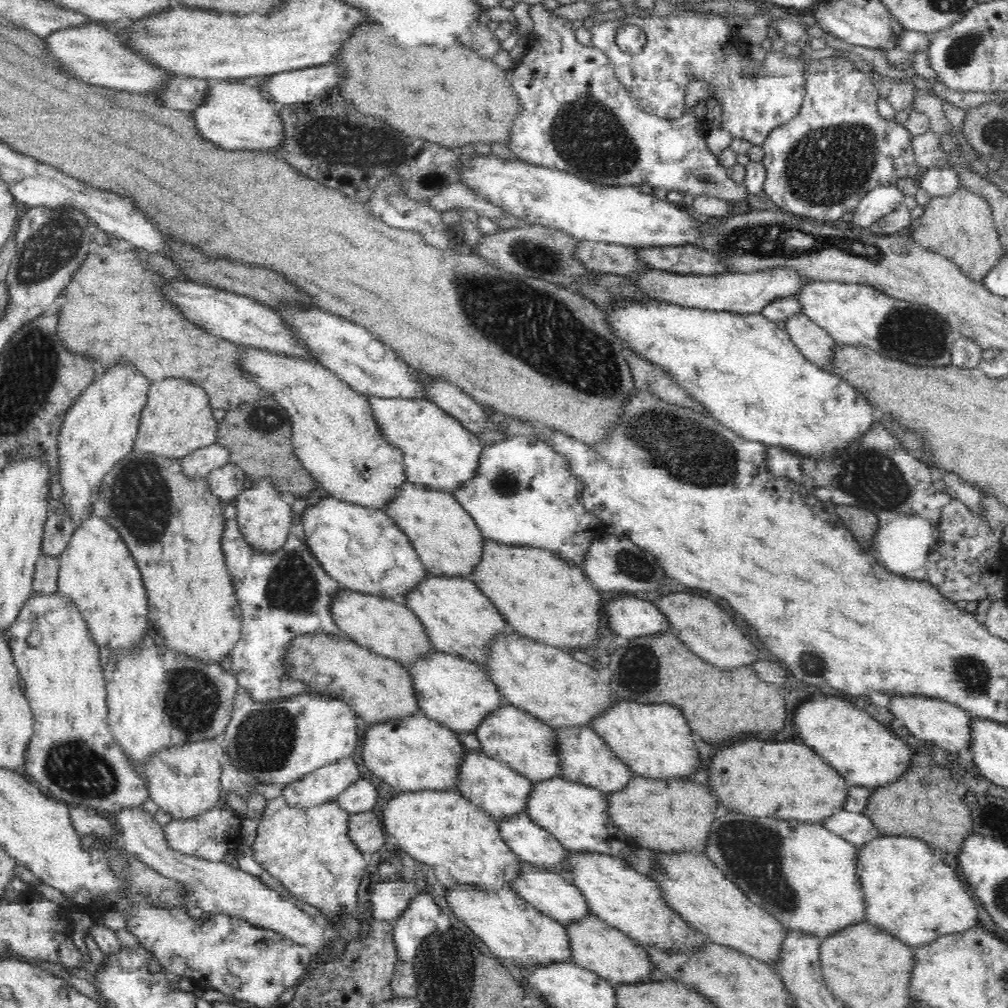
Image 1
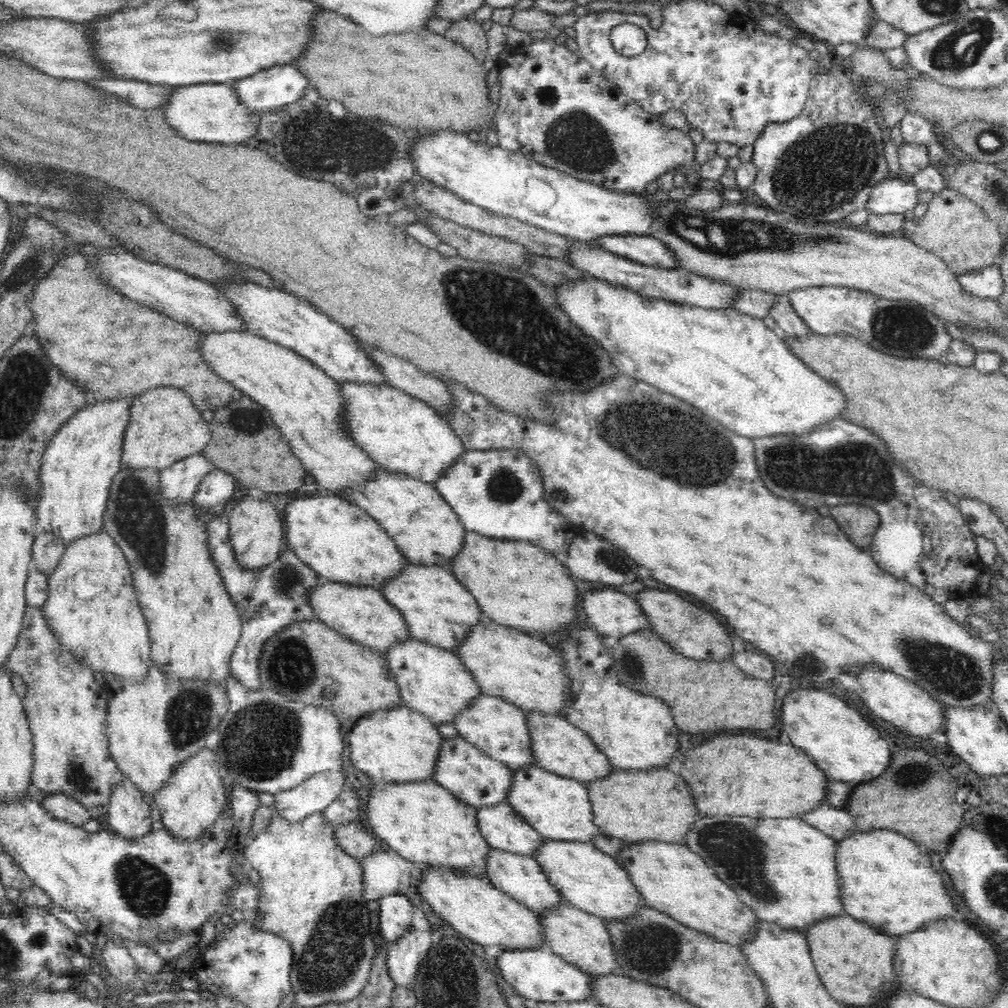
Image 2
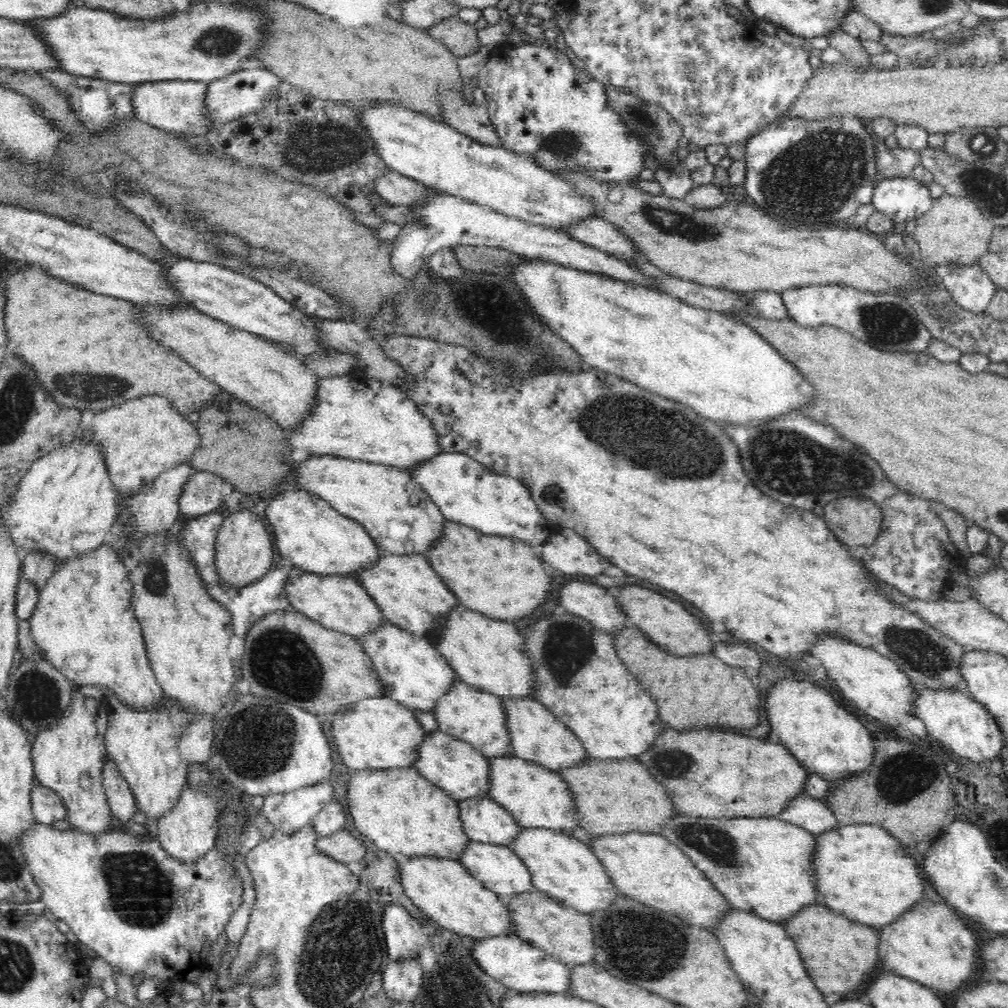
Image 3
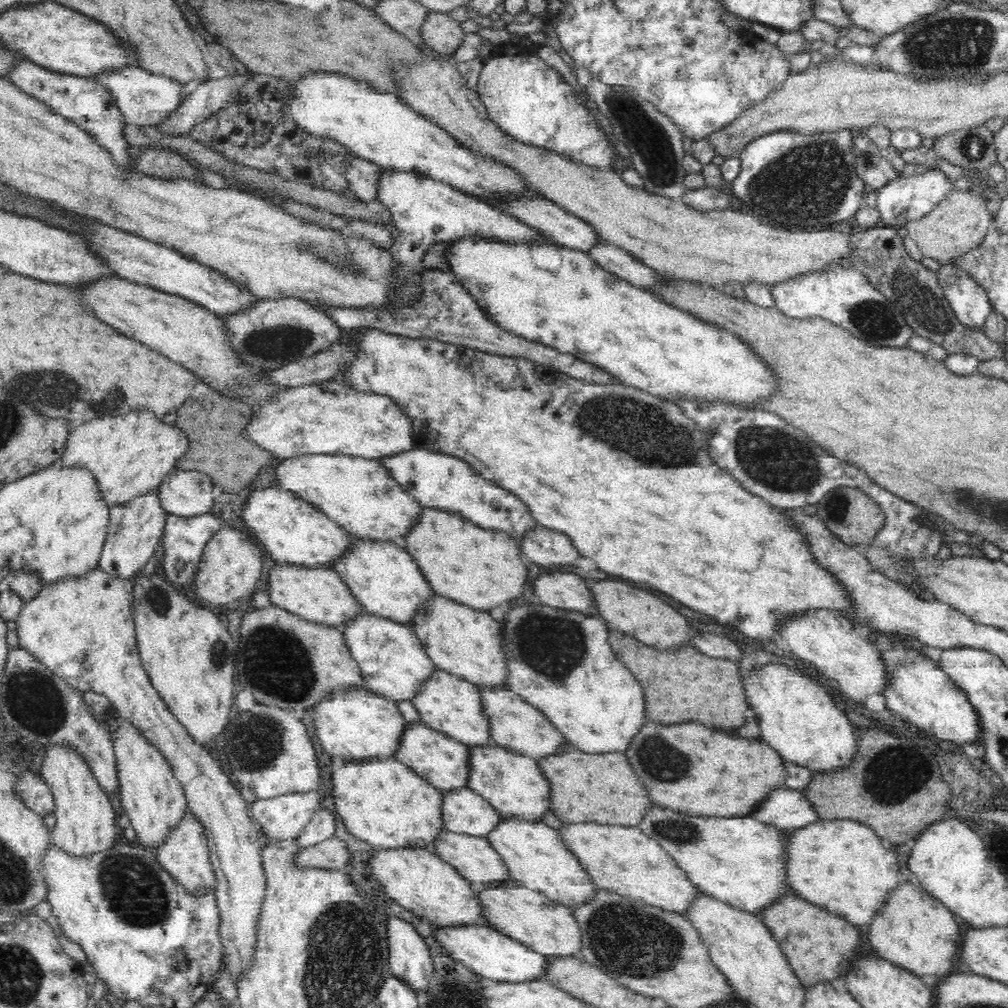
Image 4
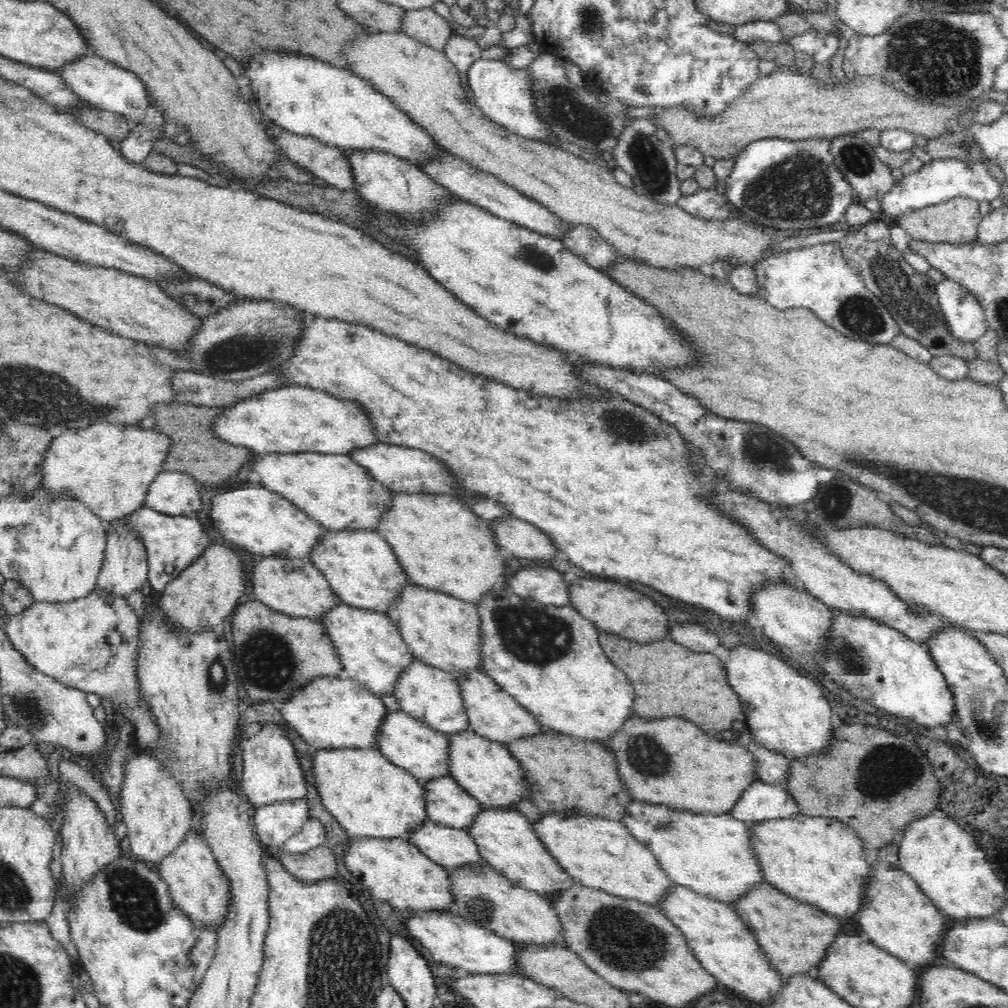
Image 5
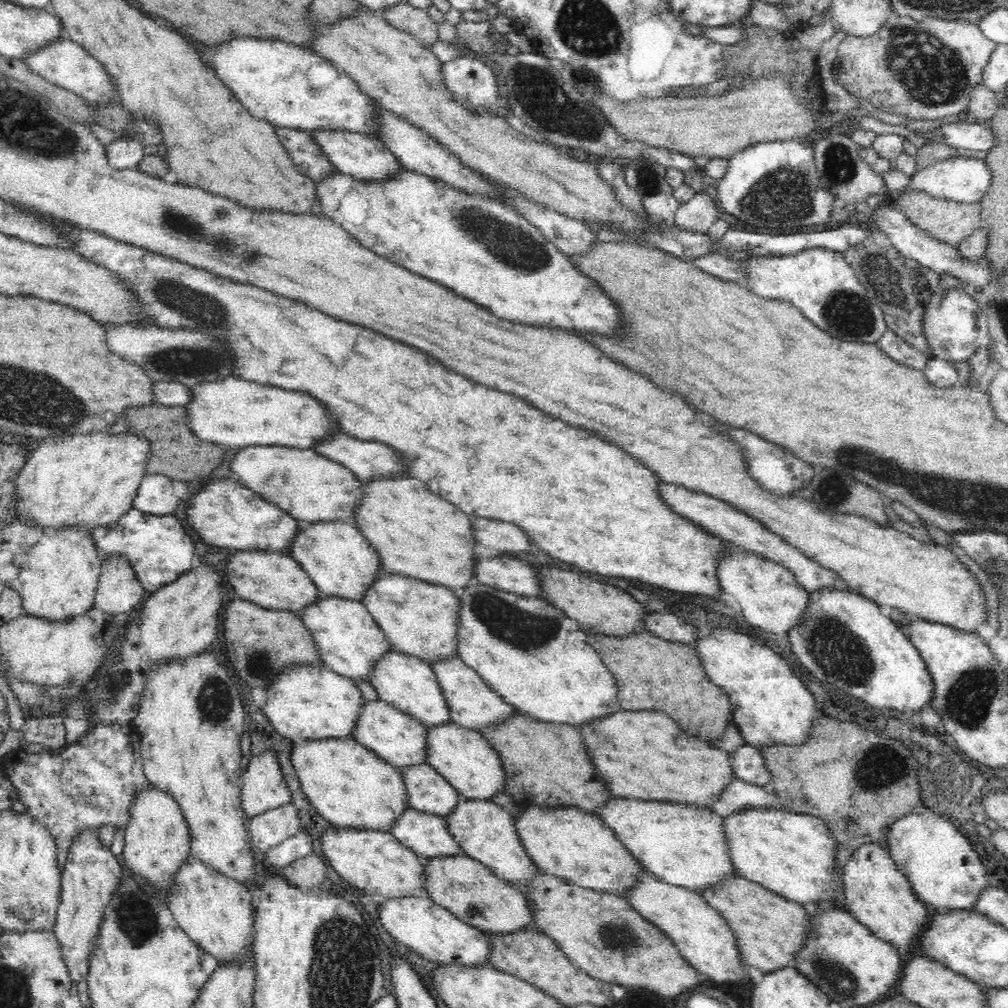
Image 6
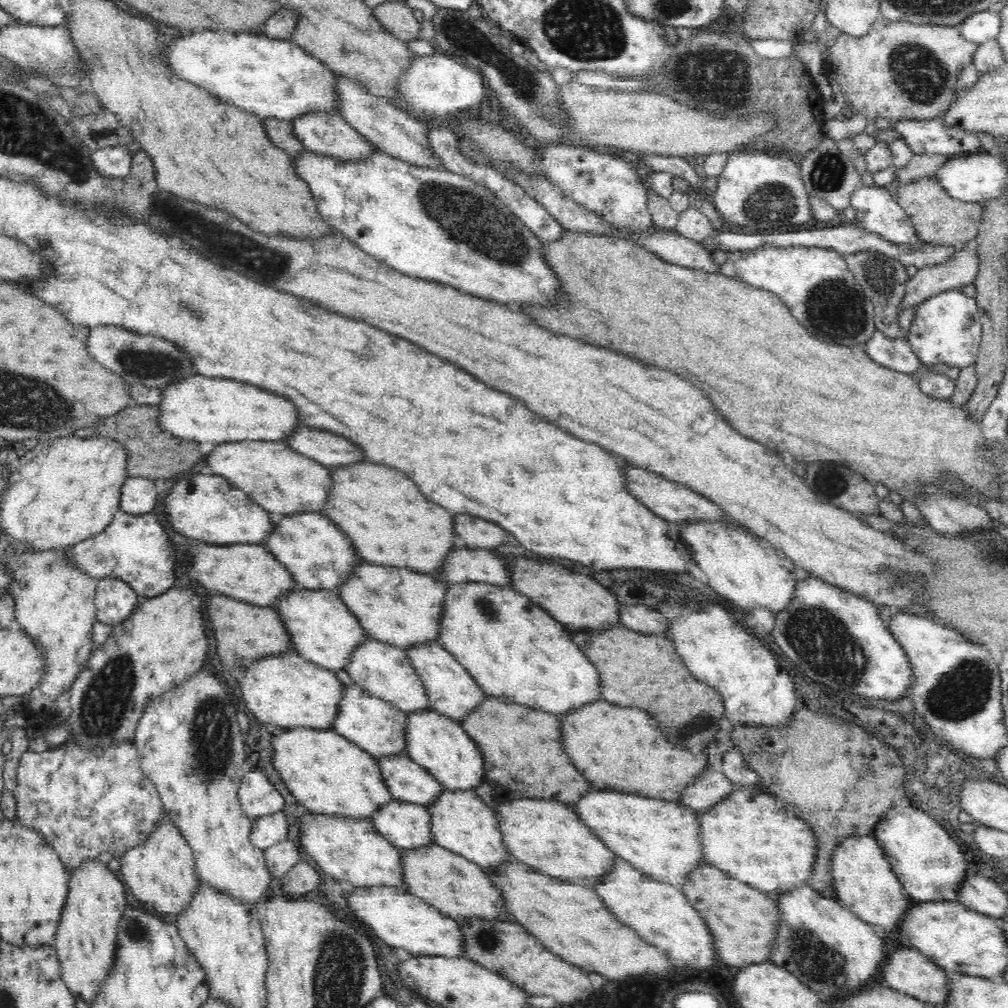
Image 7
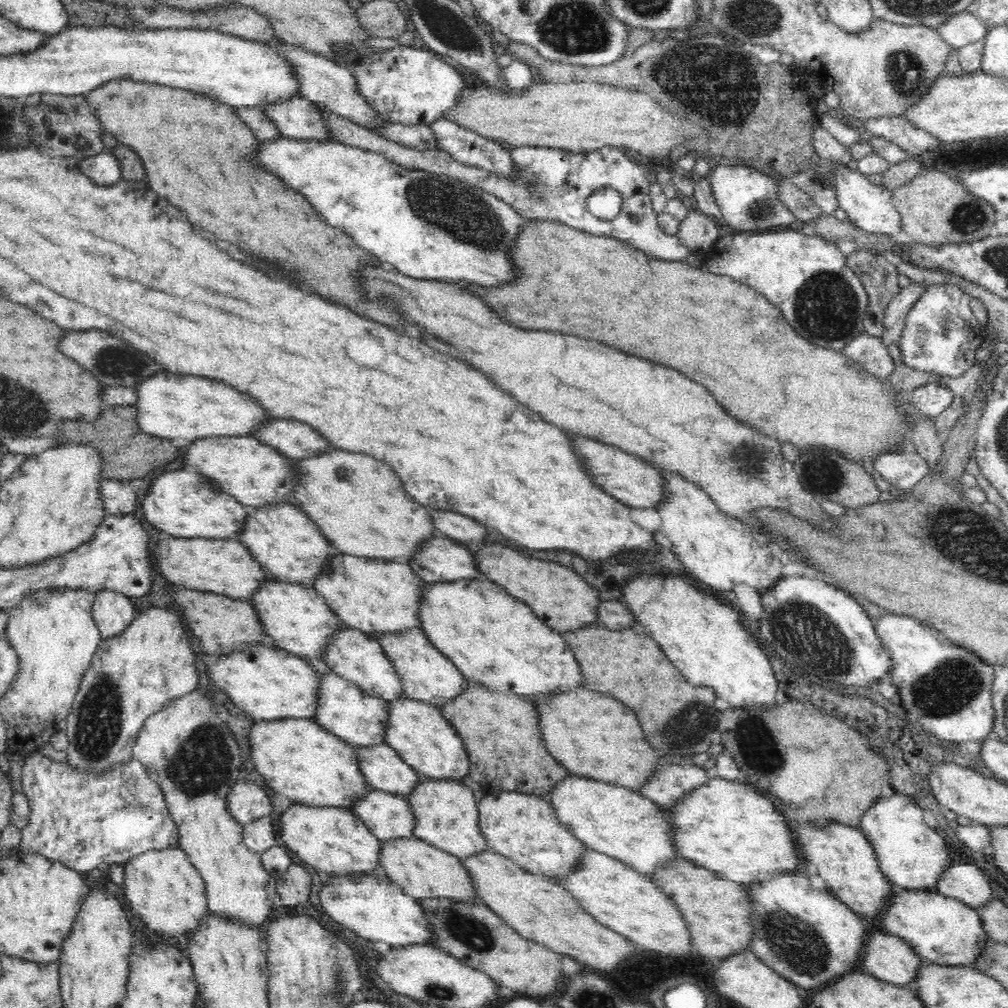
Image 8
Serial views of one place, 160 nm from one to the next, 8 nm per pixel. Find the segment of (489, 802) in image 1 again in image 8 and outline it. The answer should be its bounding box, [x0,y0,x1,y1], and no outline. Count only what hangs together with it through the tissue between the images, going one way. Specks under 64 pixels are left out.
[316,672,390,748]

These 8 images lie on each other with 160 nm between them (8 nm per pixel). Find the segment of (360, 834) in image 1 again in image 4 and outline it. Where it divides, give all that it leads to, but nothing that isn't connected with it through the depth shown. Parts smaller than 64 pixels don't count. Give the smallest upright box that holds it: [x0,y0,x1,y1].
[297,837,351,870]

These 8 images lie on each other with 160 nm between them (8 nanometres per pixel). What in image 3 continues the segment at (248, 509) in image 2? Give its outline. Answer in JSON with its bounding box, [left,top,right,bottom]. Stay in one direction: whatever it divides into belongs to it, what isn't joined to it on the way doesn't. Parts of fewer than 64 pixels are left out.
[216,510,274,588]

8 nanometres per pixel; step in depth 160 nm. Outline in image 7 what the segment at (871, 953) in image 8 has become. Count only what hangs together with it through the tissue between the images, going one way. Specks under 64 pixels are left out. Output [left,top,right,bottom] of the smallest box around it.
[881,947,950,1007]

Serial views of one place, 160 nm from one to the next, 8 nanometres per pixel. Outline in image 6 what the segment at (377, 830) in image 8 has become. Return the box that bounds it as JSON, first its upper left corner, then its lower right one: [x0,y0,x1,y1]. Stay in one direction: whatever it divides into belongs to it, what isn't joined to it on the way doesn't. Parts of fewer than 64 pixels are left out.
[390,808,466,861]

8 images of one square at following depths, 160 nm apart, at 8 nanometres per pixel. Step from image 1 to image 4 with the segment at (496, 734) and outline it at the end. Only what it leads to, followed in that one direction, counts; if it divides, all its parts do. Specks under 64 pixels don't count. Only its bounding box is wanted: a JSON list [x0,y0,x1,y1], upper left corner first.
[412,669,493,747]

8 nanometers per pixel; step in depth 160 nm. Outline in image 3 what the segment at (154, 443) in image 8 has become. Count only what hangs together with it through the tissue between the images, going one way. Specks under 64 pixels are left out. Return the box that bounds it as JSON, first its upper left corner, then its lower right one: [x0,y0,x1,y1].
[188,397,300,494]

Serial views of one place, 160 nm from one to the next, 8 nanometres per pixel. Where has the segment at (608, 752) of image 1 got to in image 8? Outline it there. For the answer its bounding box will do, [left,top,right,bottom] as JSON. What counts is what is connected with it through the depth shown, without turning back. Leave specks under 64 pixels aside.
[372,628,468,707]

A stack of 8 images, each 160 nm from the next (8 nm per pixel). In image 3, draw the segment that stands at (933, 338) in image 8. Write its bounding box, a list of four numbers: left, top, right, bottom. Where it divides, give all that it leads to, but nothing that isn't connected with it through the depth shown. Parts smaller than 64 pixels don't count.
[936,265,996,312]

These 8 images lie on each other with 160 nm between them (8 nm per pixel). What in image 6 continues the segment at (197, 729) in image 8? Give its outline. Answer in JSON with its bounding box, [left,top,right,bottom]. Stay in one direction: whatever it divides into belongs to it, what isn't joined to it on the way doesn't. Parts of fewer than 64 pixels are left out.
[133,650,256,883]

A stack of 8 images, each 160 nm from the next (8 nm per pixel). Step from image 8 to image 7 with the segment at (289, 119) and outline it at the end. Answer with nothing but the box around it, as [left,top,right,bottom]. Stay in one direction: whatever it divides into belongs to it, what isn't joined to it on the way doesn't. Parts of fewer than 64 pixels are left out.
[292,112,380,163]

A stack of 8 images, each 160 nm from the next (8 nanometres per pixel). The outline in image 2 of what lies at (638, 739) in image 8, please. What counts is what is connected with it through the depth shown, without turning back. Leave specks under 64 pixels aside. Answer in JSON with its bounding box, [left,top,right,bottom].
[671,736,829,819]

